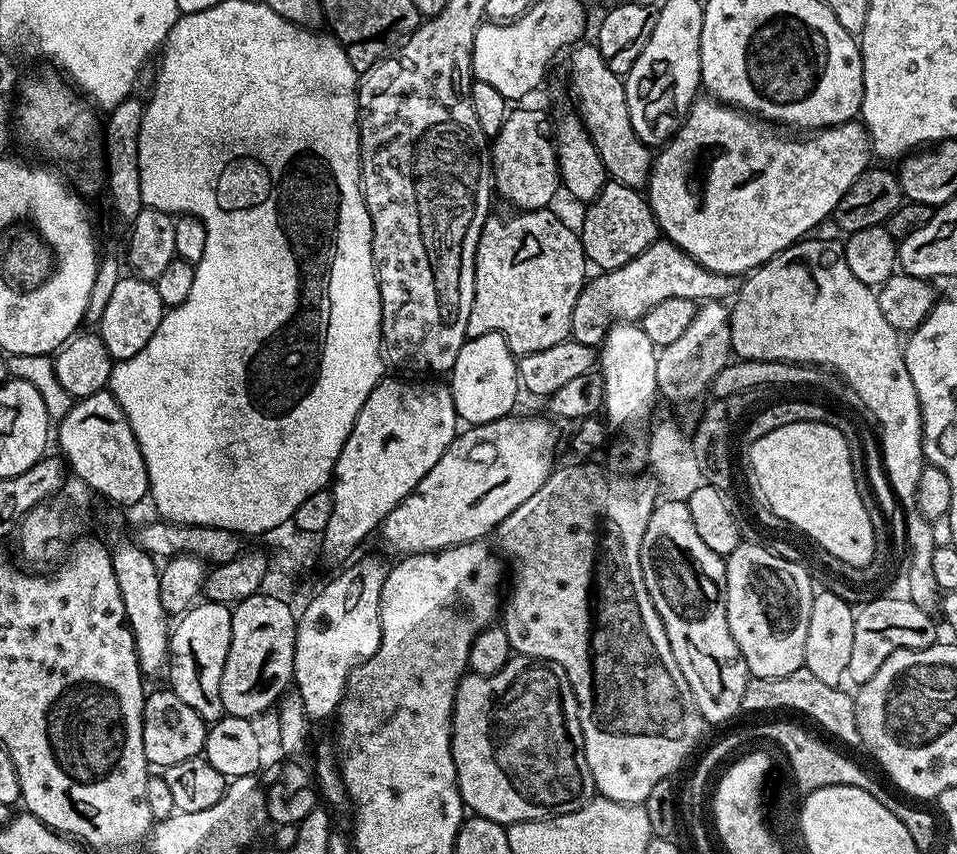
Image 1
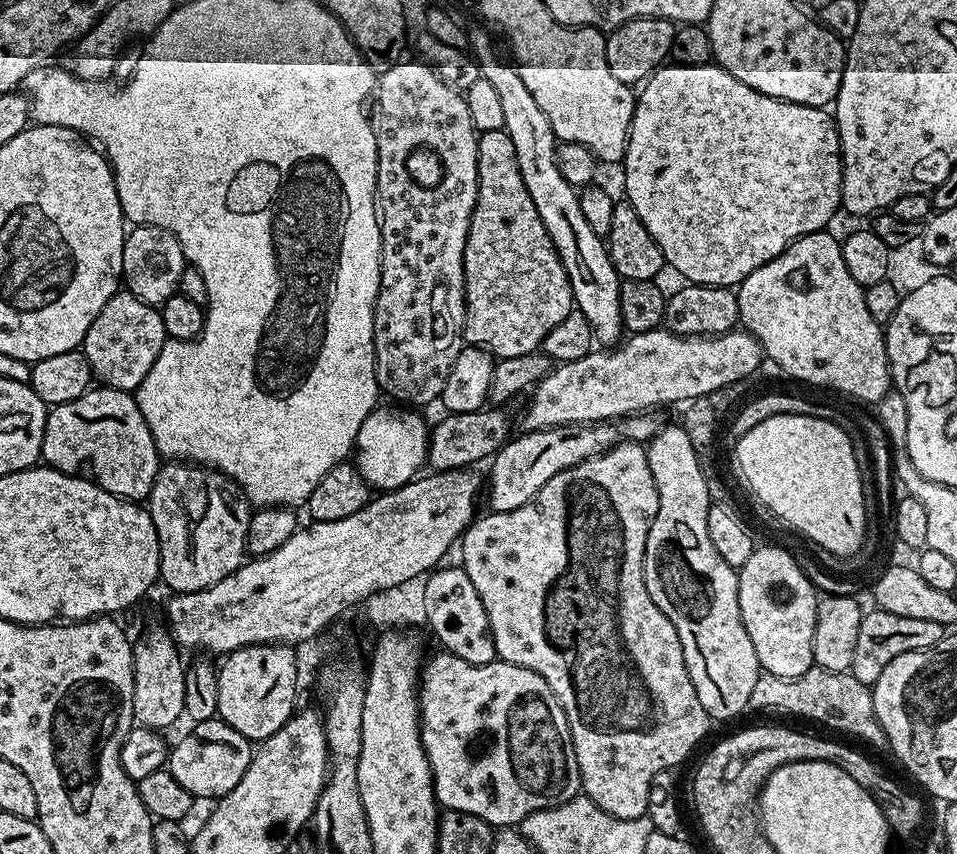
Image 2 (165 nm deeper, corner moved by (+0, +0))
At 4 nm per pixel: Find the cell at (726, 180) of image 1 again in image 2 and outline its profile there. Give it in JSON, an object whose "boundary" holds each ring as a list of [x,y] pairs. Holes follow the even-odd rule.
{"boundary":[[[715,62],[707,64],[665,63],[656,69],[636,96],[636,109],[632,115],[632,129],[628,131],[628,145],[622,161],[624,168],[624,192],[629,204],[638,210],[638,218],[646,222],[646,230],[658,242],[664,255],[665,265],[673,268],[690,284],[713,284],[719,288],[739,286],[745,278],[758,266],[778,258],[794,241],[812,232],[819,232],[829,227],[836,208],[841,207],[840,187],[842,186],[842,162],[840,161],[840,135],[836,129],[833,113],[827,107],[815,108],[805,104],[786,102],[778,98],[770,98],[750,86],[746,82],[738,82],[734,74]]]}

